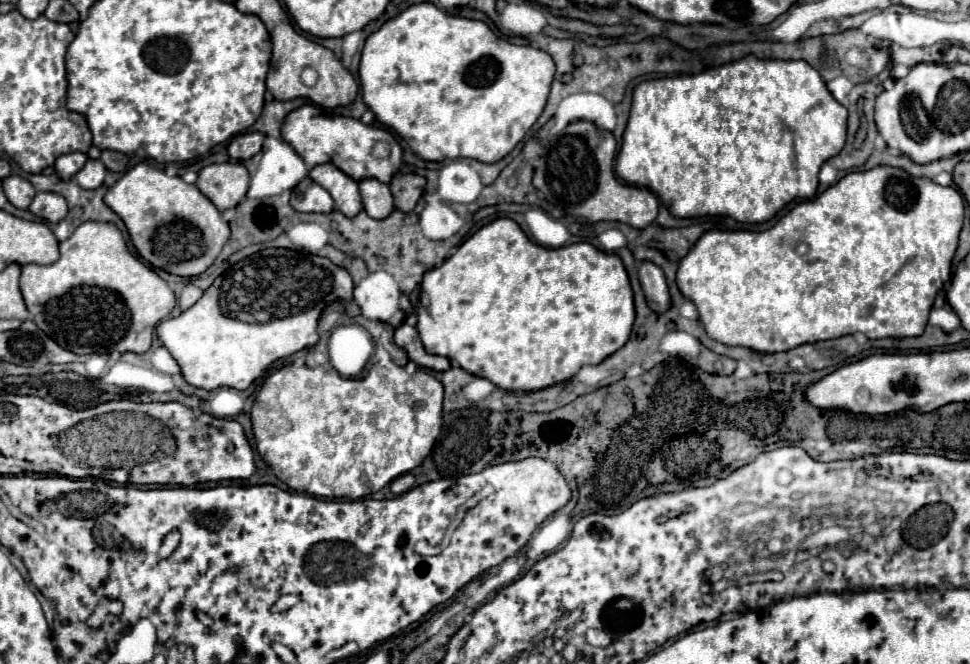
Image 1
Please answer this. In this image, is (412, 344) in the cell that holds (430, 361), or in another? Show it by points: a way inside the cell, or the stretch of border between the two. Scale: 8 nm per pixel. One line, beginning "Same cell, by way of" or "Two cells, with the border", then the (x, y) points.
Same cell, by way of (417, 357)

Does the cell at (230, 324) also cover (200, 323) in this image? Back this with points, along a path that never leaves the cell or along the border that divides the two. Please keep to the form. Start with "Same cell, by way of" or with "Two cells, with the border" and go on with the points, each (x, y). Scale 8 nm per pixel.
Same cell, by way of (215, 321)

